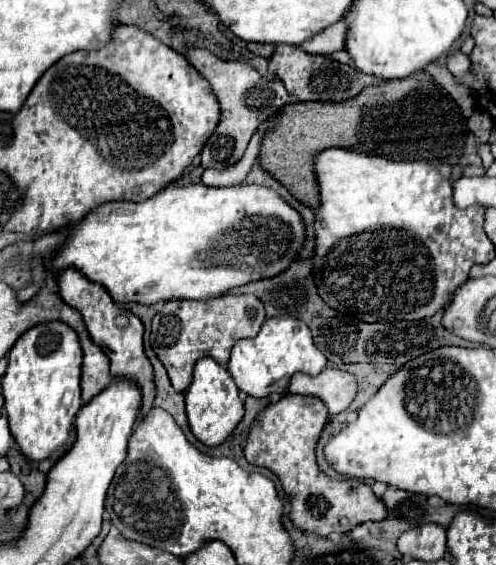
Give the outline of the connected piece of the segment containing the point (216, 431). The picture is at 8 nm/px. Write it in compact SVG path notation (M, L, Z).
M204 356L196 362L194 380L184 396L186 396L186 416L190 422L190 430L206 446L222 444L244 416L244 404L242 404L244 396L240 394L238 386L234 386L228 368L220 366L210 356Z

